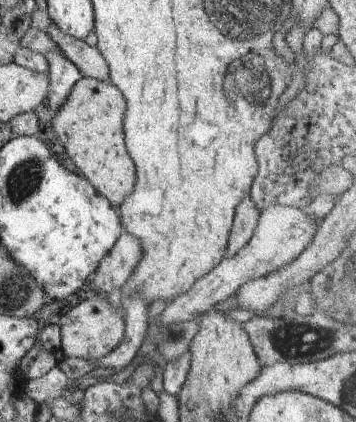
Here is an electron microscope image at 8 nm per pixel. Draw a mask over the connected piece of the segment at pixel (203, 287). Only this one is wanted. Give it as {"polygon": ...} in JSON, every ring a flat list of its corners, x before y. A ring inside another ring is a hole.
{"polygon":[[278,204,266,205,259,215,259,220,250,238,250,241,234,255,234,257,224,257,223,260,210,273,201,277,186,293,180,294,173,300,167,302,167,306,160,314,160,319,154,324,150,322,147,329,146,337,151,337,155,342,162,341,162,331,169,325,178,322,189,322,203,313,206,313,218,306,223,306,226,299,234,295,235,291,248,280,262,277,270,272,276,271,278,268,294,261,302,251,304,251,313,241,314,233,316,233,316,223,314,219,308,216,301,208,293,206,283,206]]}

